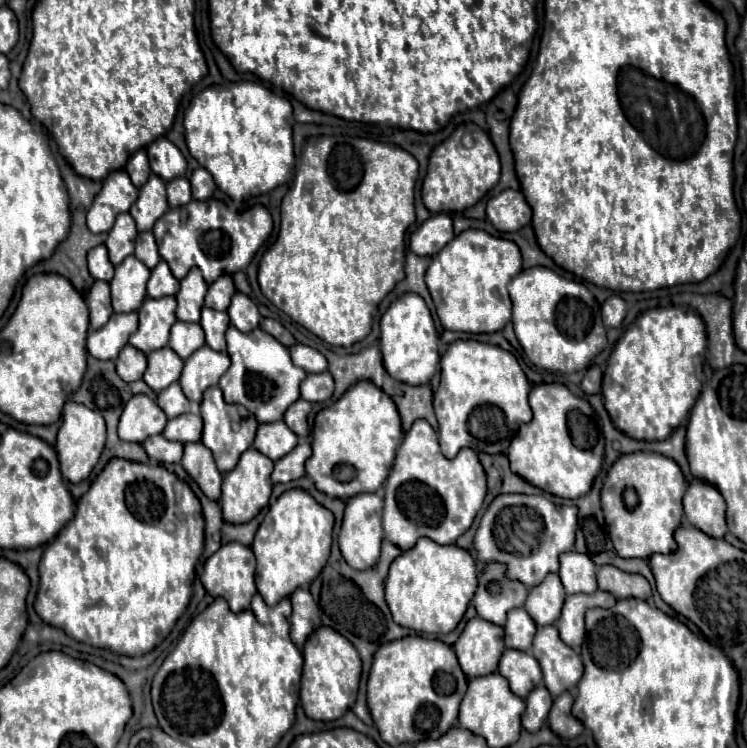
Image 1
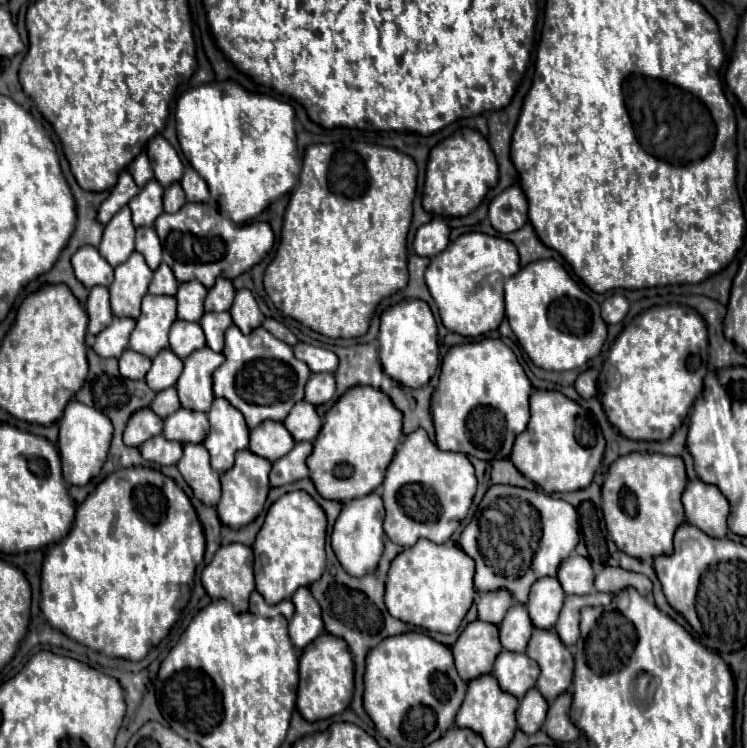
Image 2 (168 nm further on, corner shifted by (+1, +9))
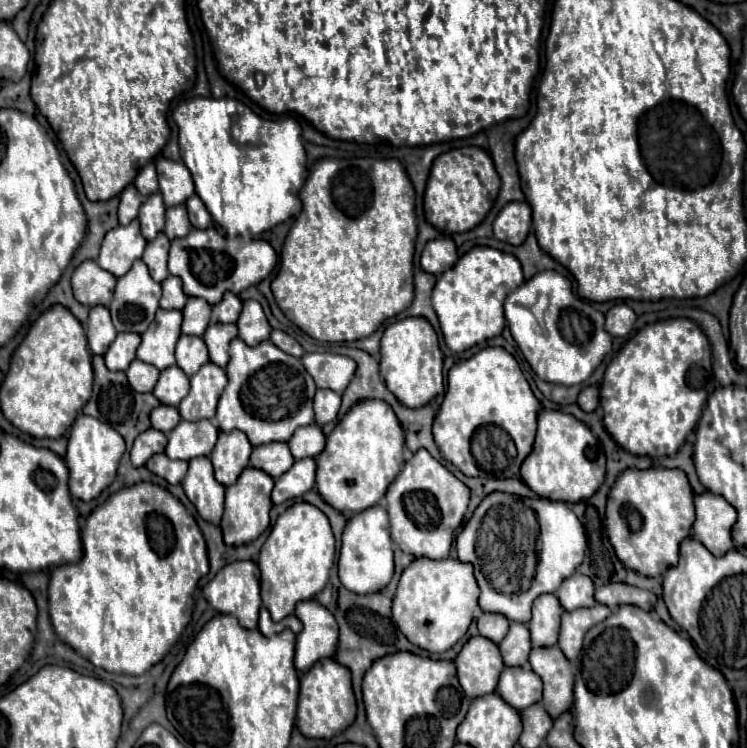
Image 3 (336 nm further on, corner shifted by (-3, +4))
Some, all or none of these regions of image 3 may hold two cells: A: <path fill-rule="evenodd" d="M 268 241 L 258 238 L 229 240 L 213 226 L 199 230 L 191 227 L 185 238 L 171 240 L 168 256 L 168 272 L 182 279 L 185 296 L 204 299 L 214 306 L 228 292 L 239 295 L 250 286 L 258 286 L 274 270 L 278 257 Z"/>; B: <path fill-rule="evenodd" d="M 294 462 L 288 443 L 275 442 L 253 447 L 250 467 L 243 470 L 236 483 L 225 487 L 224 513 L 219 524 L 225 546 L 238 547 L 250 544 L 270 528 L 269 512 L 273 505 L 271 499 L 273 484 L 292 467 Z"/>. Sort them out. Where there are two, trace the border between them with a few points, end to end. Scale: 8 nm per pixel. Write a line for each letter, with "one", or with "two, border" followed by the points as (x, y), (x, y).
A: one
B: two, border (250, 467), (256, 467), (265, 471), (274, 480)

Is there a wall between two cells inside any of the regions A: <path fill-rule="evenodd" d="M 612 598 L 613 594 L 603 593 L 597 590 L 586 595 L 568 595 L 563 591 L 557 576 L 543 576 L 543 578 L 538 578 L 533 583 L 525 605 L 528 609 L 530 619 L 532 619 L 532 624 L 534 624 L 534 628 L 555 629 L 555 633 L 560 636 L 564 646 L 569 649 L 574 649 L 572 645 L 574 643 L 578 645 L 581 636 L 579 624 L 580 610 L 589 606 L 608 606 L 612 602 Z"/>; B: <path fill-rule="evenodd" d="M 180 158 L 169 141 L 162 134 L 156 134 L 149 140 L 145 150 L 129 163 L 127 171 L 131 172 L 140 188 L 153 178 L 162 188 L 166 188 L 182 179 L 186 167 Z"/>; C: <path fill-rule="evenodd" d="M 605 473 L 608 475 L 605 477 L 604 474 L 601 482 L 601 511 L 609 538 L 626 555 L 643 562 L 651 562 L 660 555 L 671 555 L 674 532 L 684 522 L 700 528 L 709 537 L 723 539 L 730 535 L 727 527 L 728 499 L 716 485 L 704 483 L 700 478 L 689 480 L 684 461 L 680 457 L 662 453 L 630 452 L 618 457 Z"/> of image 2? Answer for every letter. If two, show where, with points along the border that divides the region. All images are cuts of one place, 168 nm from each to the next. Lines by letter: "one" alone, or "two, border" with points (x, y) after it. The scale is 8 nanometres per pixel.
A: two, border (565, 594), (554, 624), (555, 628)
B: two, border (145, 149), (150, 163), (154, 177)
C: two, border (689, 480), (684, 485), (680, 495), (685, 521)

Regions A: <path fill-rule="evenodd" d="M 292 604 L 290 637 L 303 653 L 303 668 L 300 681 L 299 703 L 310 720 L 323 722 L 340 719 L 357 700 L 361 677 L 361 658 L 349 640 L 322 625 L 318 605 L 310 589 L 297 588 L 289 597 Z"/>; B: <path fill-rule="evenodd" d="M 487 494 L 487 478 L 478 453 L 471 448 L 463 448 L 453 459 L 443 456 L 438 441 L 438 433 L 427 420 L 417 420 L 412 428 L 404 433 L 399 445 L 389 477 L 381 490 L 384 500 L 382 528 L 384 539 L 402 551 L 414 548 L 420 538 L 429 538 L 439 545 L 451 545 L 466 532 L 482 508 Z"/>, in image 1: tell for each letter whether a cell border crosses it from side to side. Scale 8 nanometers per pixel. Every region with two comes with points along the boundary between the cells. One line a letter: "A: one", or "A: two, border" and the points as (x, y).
A: two, border (322, 625), (306, 639), (301, 650)
B: one

